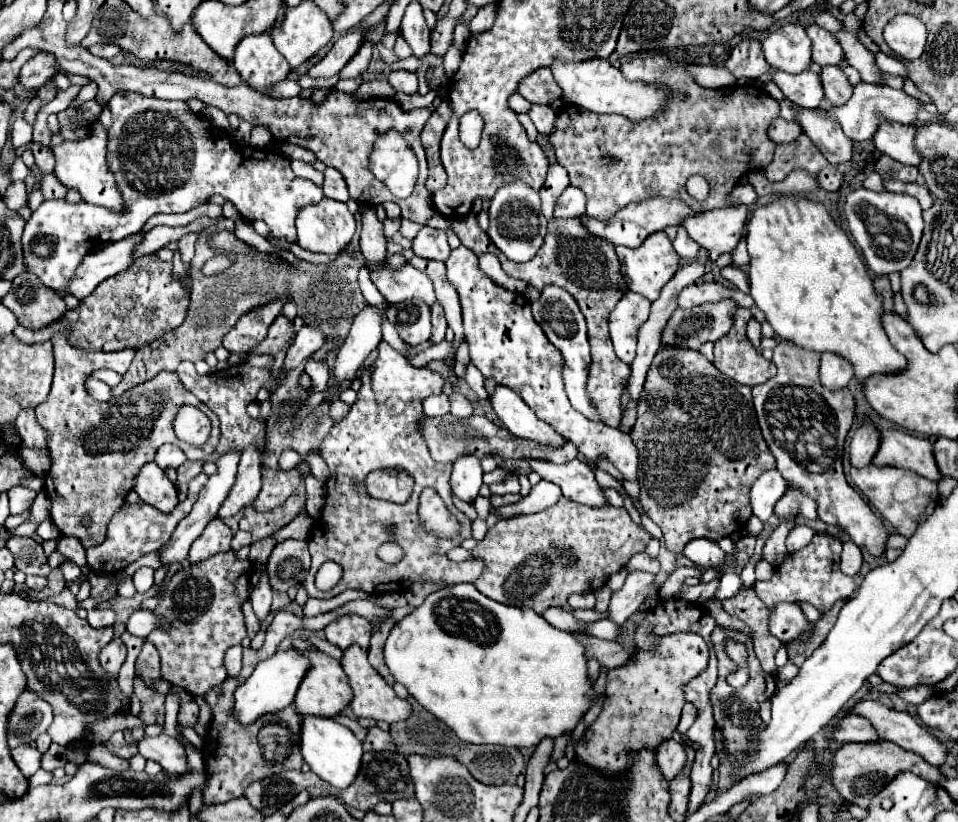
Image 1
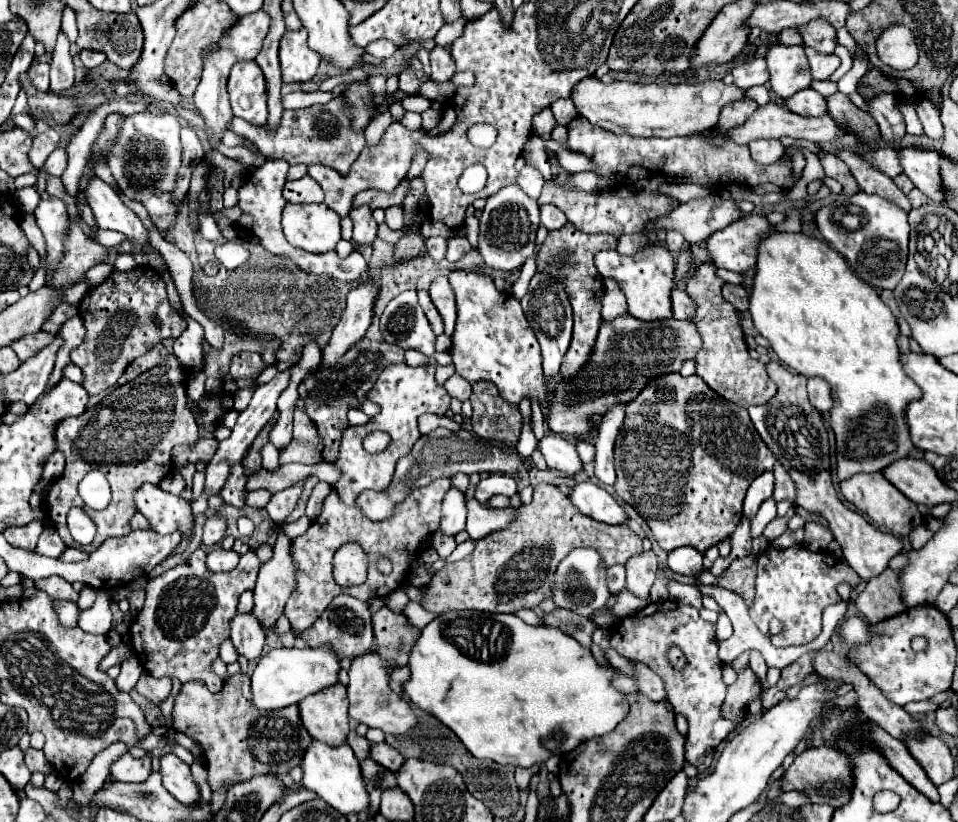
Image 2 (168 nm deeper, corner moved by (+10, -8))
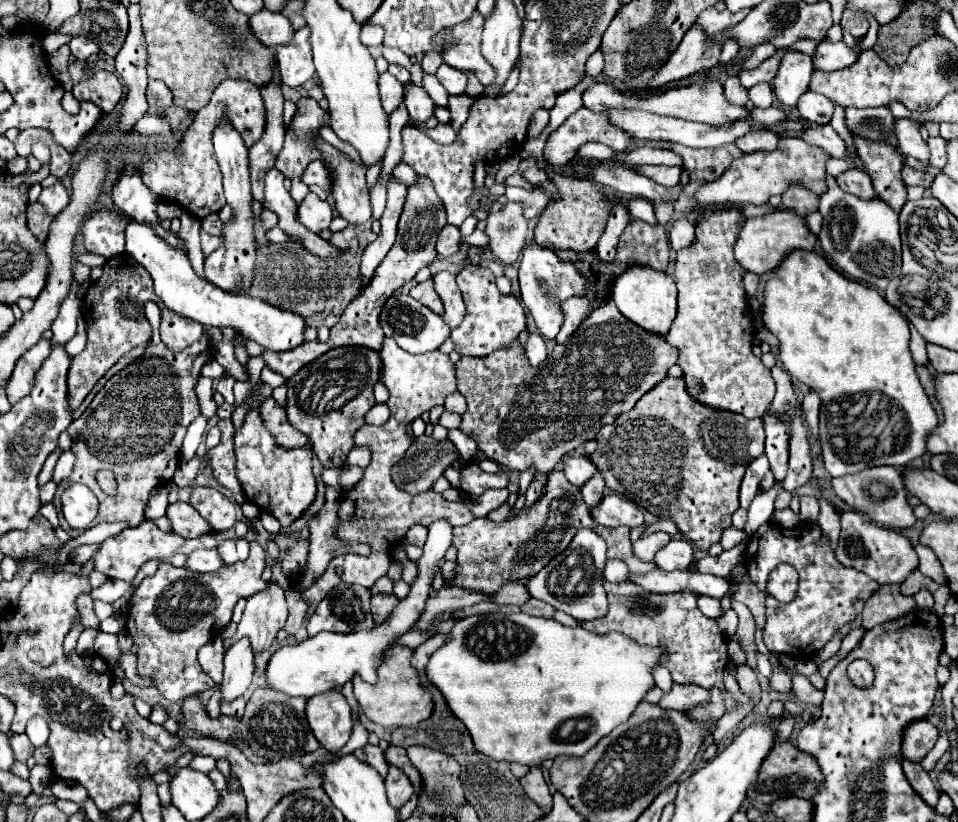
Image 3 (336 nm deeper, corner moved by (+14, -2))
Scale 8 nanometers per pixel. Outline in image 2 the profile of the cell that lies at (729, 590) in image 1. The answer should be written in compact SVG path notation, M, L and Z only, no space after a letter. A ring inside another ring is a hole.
M720 609L720 613L718 616L718 621L716 624L716 638L718 640L726 640L730 638L733 634L732 624L727 617L726 613Z

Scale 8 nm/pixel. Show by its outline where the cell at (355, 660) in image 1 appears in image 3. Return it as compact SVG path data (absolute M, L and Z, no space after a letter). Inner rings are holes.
M396 645L396 649L392 649L392 653L384 659L384 665L380 665L376 685L368 685L360 681L360 677L354 681L354 695L358 699L362 713L370 721L384 725L384 727L408 727L408 725L418 725L420 721L432 715L434 711L432 693L422 687L420 675L410 663L412 655L414 655L414 649Z

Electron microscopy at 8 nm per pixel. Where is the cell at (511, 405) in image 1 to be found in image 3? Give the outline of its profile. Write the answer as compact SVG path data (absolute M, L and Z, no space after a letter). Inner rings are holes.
M582 455L582 457L564 457L566 479L576 487L582 487L596 471L598 471L596 465L592 465L592 461L586 455Z

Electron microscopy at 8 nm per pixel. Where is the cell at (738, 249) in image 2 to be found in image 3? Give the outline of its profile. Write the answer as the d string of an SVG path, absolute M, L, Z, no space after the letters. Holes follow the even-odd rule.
M778 211L778 213L768 213L764 217L748 219L746 225L740 229L740 237L734 245L734 253L746 271L764 275L764 273L776 271L788 253L792 253L796 249L812 251L814 245L816 245L816 235L806 227L802 217L798 217L796 213Z

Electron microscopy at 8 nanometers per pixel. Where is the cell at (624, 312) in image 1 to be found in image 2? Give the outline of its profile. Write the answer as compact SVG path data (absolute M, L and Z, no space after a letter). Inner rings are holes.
M604 279L604 283L606 283L606 293L602 297L602 321L612 323L616 317L628 313L628 305L624 293L618 289L614 281Z

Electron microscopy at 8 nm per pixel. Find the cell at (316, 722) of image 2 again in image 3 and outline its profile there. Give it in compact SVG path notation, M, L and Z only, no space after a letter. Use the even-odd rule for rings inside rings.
M330 691L308 699L306 719L314 737L326 751L338 753L348 743L352 733L352 711L342 693Z

